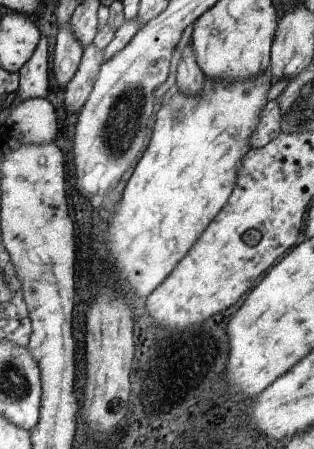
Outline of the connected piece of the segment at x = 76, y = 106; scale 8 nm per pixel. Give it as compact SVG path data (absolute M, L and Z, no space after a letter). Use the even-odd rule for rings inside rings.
M93 42L83 48L78 68L65 89L65 105L68 113L80 110L99 75L104 60L104 50L99 49Z

